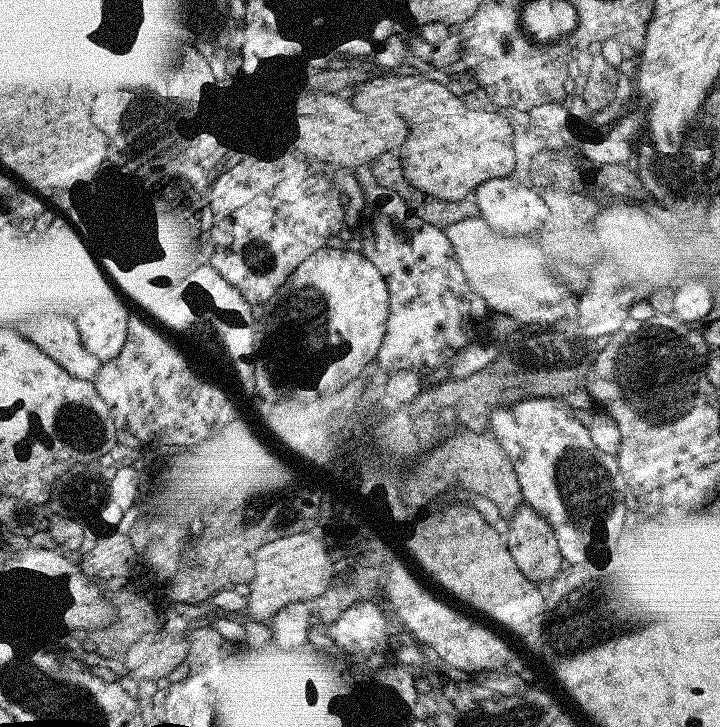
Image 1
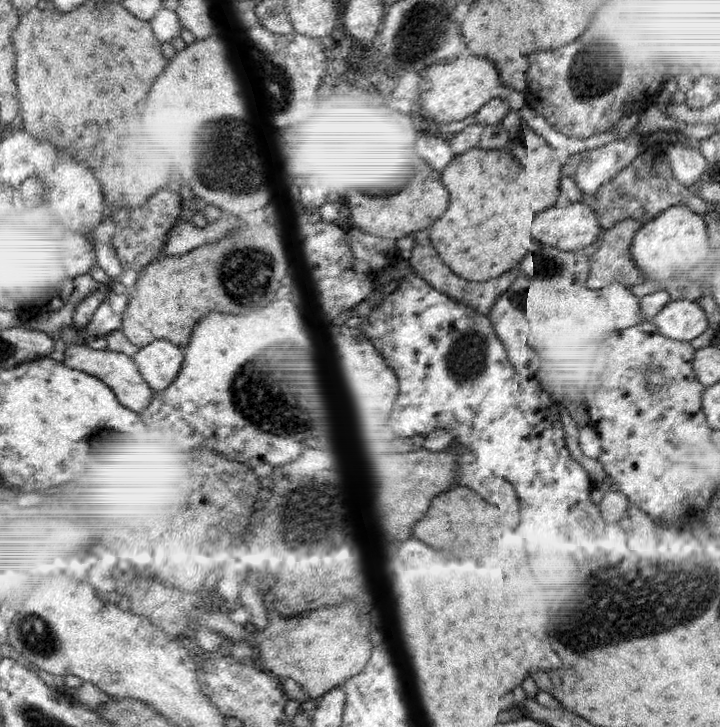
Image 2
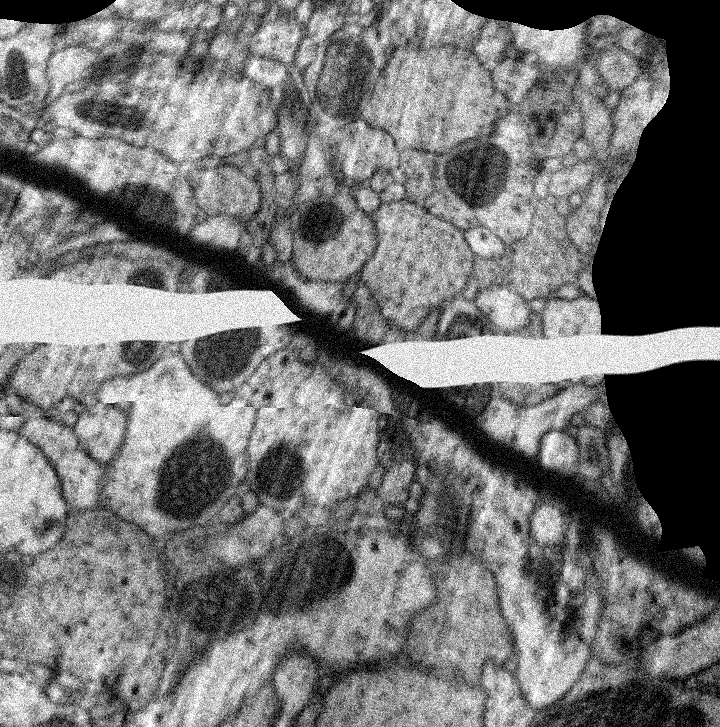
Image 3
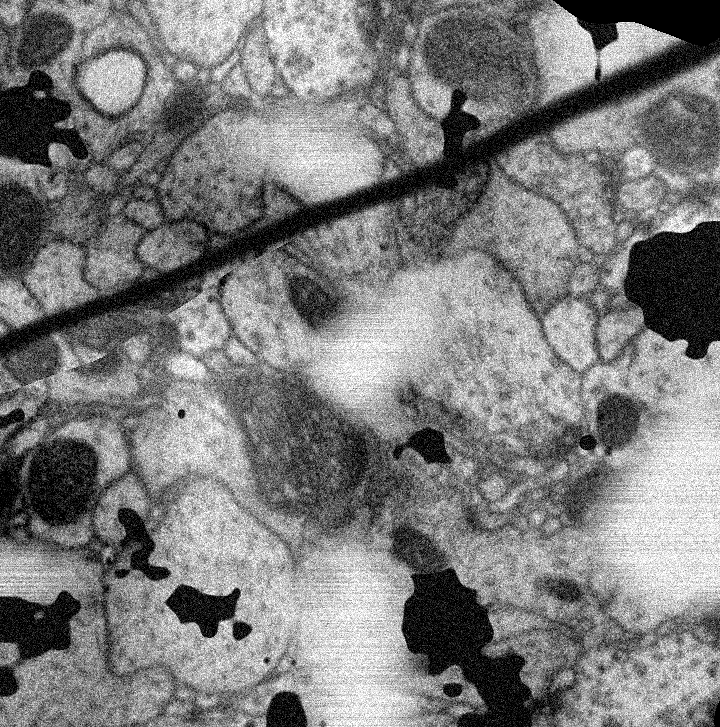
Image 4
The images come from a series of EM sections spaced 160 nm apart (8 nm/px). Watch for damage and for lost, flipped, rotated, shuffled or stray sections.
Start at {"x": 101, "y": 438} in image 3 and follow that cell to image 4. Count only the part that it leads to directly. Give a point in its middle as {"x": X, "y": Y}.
{"x": 569, "y": 328}

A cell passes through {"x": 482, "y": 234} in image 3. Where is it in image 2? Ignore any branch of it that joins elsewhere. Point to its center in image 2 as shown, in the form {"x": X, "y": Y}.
{"x": 593, "y": 169}

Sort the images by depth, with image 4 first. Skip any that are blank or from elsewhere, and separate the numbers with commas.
4, 1, 2, 3

